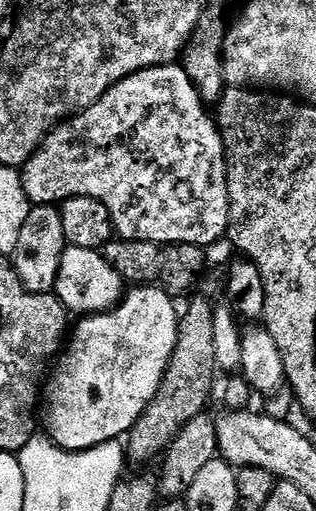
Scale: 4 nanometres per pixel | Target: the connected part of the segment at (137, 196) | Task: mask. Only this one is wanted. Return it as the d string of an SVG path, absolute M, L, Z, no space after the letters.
M178 63L162 64L156 68L146 68L126 76L108 90L99 101L84 112L78 112L70 120L63 121L43 140L43 145L33 154L33 158L23 165L21 175L25 194L35 206L55 206L74 196L97 198L111 212L115 231L124 240L140 240L170 246L173 244L202 244L210 246L228 235L231 226L231 199L229 198L229 178L227 177L227 148L223 145L223 134L219 130L216 117L207 113L208 105L199 95L195 83L189 78L187 69Z

